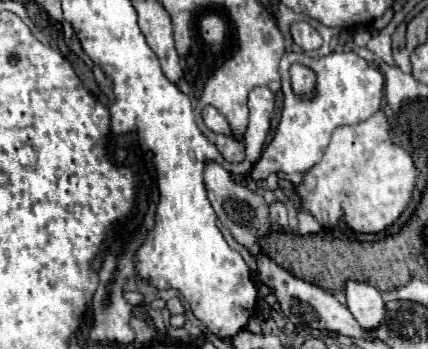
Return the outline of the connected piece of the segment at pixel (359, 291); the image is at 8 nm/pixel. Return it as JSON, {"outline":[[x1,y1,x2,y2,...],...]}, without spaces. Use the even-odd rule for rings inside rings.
{"outline":[[349,280,345,286,345,294,347,306,363,330,371,332,373,328,381,326,381,320,385,316,385,302,377,288,365,282]]}

